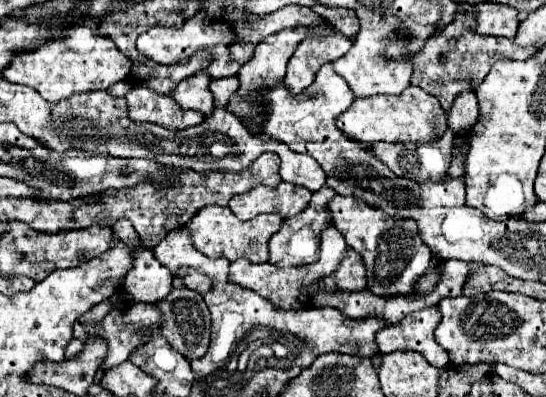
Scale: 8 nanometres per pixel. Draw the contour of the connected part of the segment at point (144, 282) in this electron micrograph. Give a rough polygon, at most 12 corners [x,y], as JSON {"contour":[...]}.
{"contour":[[137,249],[123,291],[141,303],[169,295],[173,275]]}

